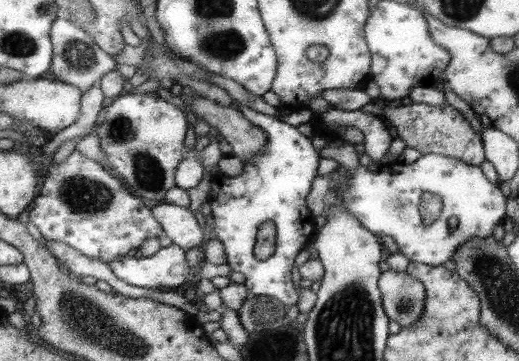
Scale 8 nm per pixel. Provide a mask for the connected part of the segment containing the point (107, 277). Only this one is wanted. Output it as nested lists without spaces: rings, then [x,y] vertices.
[[[42,237],[42,243],[48,245],[48,251],[52,251],[56,255],[58,261],[64,263],[66,271],[76,275],[76,277],[92,277],[96,281],[104,281],[106,285],[110,285],[118,295],[126,295],[130,299],[142,299],[142,297],[154,297],[156,301],[162,301],[162,303],[168,303],[168,305],[174,305],[174,307],[180,307],[184,311],[188,311],[190,315],[196,311],[182,295],[178,293],[160,293],[156,289],[146,289],[146,287],[134,287],[134,285],[128,285],[124,283],[122,279],[118,279],[114,275],[114,271],[108,267],[108,263],[104,263],[102,259],[92,259],[80,251],[76,251],[74,247],[66,245],[66,243],[58,243],[58,241],[48,241]]]

